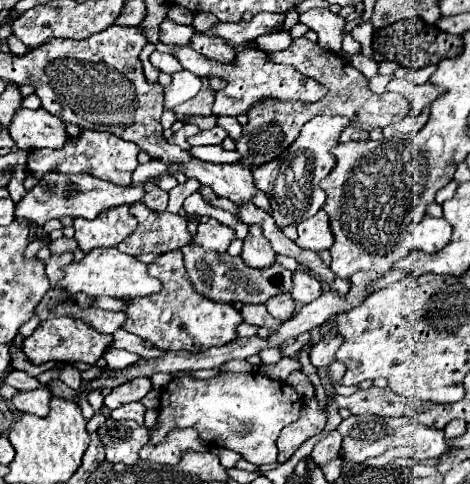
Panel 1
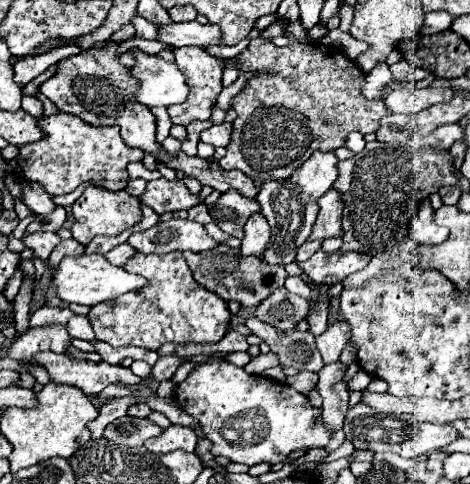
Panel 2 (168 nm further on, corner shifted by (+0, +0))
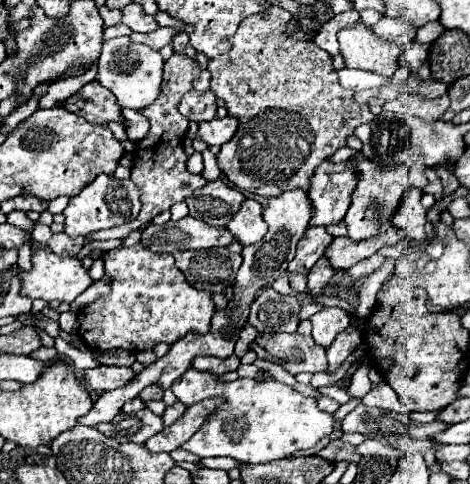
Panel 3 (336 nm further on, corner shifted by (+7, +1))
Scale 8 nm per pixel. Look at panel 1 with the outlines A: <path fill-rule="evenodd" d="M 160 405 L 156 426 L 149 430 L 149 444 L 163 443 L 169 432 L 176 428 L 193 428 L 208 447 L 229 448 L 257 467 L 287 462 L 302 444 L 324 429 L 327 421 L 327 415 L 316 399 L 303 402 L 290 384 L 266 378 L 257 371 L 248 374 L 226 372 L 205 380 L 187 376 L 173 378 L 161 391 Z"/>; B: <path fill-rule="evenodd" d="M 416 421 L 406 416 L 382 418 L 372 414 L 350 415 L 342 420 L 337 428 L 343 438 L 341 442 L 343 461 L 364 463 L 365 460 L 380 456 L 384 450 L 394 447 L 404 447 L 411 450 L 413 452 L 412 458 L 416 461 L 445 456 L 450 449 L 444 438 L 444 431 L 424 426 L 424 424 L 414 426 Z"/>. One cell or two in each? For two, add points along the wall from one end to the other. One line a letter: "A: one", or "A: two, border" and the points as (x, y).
A: two, border (304, 402), (301, 405), (300, 415), (277, 435), (277, 461)
B: one

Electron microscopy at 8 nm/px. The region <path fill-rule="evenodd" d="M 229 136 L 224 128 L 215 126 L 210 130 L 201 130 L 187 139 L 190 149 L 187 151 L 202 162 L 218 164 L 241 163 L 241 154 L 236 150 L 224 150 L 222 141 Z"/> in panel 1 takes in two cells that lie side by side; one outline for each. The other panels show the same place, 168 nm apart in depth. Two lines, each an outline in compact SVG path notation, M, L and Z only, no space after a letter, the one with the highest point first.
M215 126L210 130L201 130L200 133L193 134L187 139L191 146L221 145L223 140L229 136L224 128Z
M221 145L191 146L187 150L193 158L202 162L218 164L241 163L241 154L236 150L224 150Z

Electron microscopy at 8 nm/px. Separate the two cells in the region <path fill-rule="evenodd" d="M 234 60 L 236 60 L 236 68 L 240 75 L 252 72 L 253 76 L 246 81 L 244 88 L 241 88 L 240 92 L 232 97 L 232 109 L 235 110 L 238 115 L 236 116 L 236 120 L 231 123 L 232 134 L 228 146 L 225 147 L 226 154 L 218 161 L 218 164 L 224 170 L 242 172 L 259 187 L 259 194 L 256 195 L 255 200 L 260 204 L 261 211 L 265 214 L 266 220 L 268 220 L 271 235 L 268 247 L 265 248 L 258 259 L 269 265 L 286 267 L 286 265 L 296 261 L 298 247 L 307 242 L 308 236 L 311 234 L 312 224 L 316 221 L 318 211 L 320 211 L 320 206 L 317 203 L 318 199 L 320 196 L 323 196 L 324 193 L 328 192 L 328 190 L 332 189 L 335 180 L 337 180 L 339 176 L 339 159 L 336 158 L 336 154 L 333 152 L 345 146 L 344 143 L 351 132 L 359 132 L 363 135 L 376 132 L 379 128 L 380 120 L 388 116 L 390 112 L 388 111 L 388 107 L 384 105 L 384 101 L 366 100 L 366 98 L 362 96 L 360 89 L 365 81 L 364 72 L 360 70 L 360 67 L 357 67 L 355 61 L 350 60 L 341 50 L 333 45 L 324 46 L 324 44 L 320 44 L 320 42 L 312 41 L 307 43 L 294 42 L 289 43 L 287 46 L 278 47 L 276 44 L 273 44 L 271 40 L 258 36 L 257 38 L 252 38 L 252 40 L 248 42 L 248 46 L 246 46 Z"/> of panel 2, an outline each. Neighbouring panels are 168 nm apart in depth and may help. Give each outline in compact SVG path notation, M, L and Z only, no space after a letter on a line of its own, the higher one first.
M258 36L257 38L252 38L252 40L248 42L248 46L246 46L234 60L236 60L236 68L240 75L252 72L253 76L246 81L244 88L241 88L240 92L232 97L232 109L235 110L238 115L236 116L236 120L231 123L232 134L228 146L225 147L226 154L218 161L218 164L224 170L236 170L242 172L248 176L257 187L261 187L262 183L271 182L271 180L288 180L288 178L295 175L296 171L299 171L299 168L302 167L304 161L311 158L312 154L315 154L315 152L334 152L338 148L342 148L342 146L344 147L344 143L351 132L359 132L363 135L376 132L379 128L380 120L390 114L388 107L384 105L384 101L366 100L366 98L362 96L360 89L365 81L364 72L360 70L360 67L357 67L355 61L350 60L350 58L345 56L341 50L333 45L324 46L324 44L320 44L320 42L312 41L307 43L294 42L291 44L289 43L287 46L278 47L276 44L273 44L271 40Z
M315 152L304 161L299 171L288 180L271 180L262 183L255 200L261 206L262 213L270 225L271 235L268 247L259 256L259 260L269 265L286 267L296 261L298 247L307 242L311 234L312 224L316 221L320 206L317 201L320 196L331 190L339 176L338 161L333 152Z

